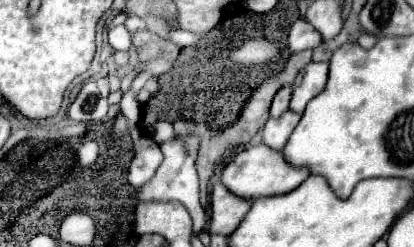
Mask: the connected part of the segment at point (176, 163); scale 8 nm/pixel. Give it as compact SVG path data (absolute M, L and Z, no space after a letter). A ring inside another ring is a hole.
M186 135L186 137L174 137L172 141L162 141L160 149L164 153L164 161L158 167L156 175L136 191L134 199L138 203L142 201L178 201L182 203L196 229L206 229L208 217L200 205L200 193L198 193L198 173L196 173L196 157L198 157L198 147L200 147L200 137L198 135Z

